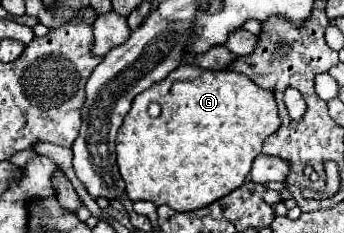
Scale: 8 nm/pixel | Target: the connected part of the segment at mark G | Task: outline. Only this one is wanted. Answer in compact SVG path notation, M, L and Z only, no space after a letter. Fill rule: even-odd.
M180 65L166 81L160 81L146 89L146 93L134 97L134 105L122 123L122 129L118 129L116 153L128 197L132 201L144 199L154 205L170 205L176 211L192 211L210 205L244 183L252 161L260 155L264 139L280 127L280 117L274 95L254 85L246 75L228 69L204 71L200 67ZM150 103L162 107L160 117L152 119L148 115Z

